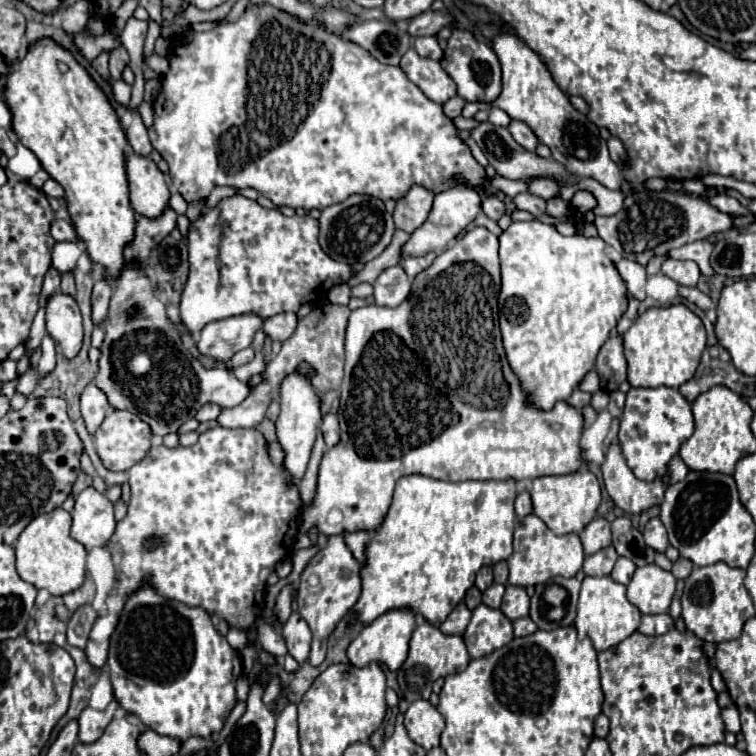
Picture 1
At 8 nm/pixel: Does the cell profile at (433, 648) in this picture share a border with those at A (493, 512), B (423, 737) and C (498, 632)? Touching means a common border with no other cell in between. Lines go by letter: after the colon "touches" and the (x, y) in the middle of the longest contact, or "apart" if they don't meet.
A: touches (428, 622)
B: touches (419, 699)
C: touches (466, 648)

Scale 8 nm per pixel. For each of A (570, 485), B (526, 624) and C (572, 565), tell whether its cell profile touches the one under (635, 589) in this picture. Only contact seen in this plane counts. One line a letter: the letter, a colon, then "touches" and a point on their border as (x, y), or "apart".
A: apart
B: apart
C: apart

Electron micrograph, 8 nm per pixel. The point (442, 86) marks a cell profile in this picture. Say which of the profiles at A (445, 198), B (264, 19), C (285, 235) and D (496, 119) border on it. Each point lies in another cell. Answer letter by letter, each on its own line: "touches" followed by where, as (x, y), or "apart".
A: apart
B: touches (418, 87)
C: apart
D: apart

